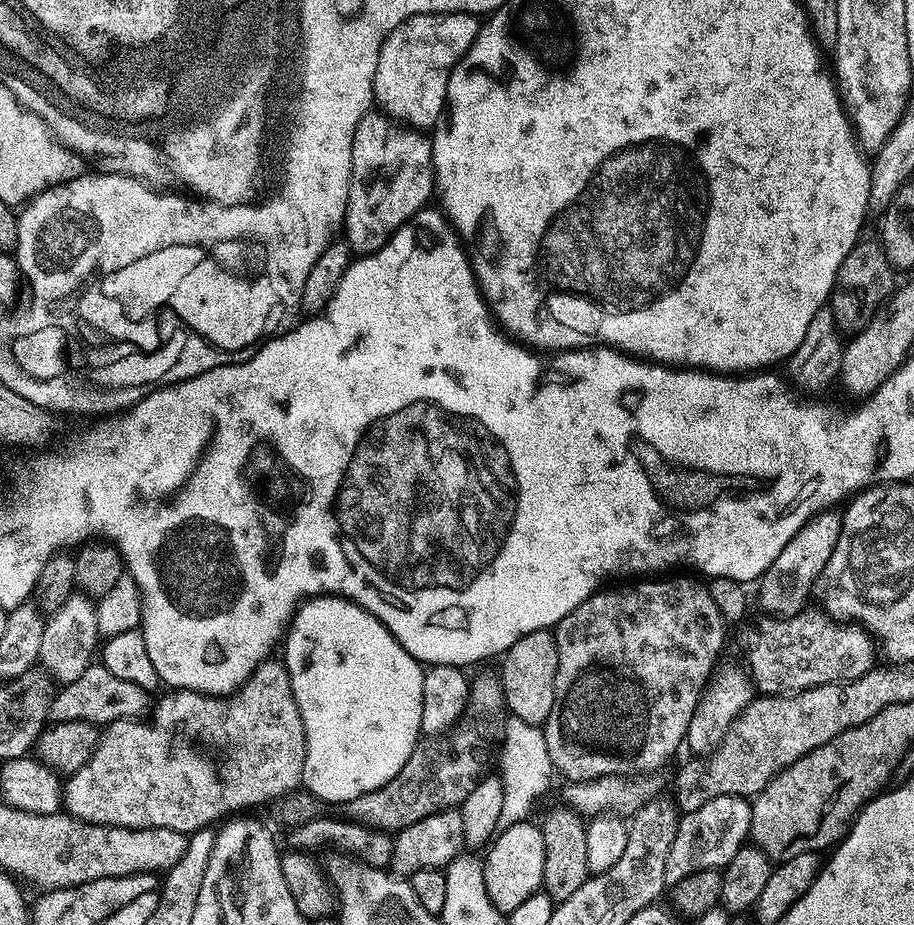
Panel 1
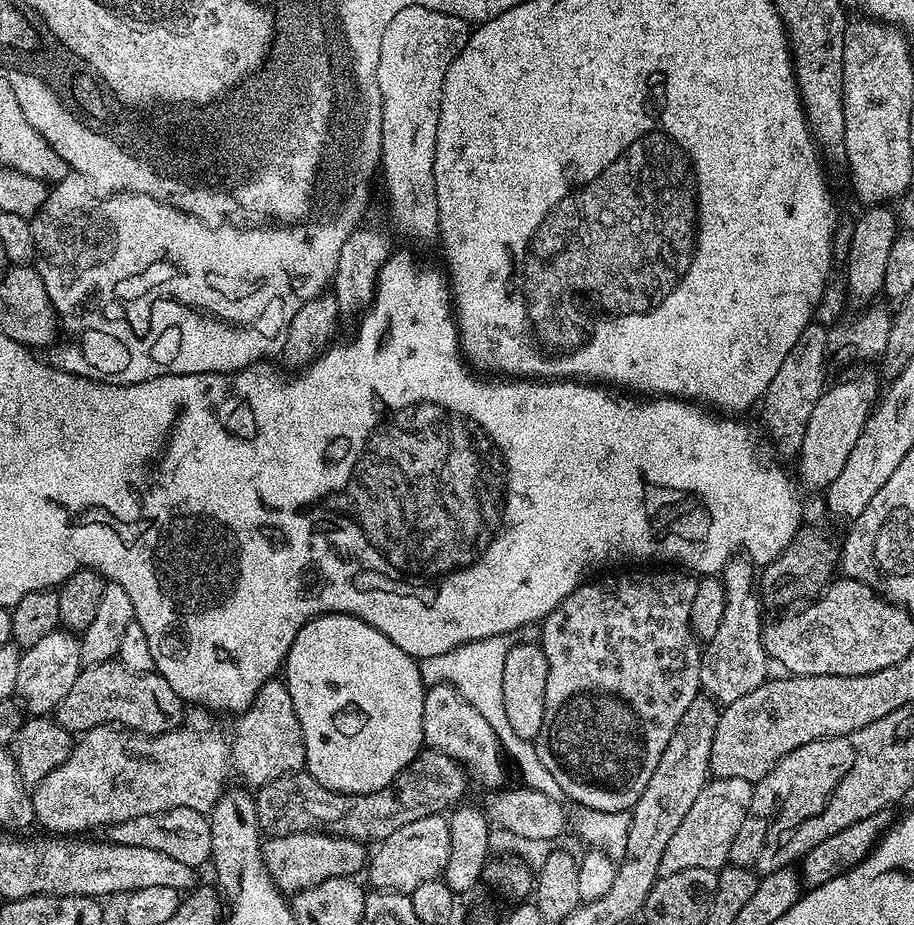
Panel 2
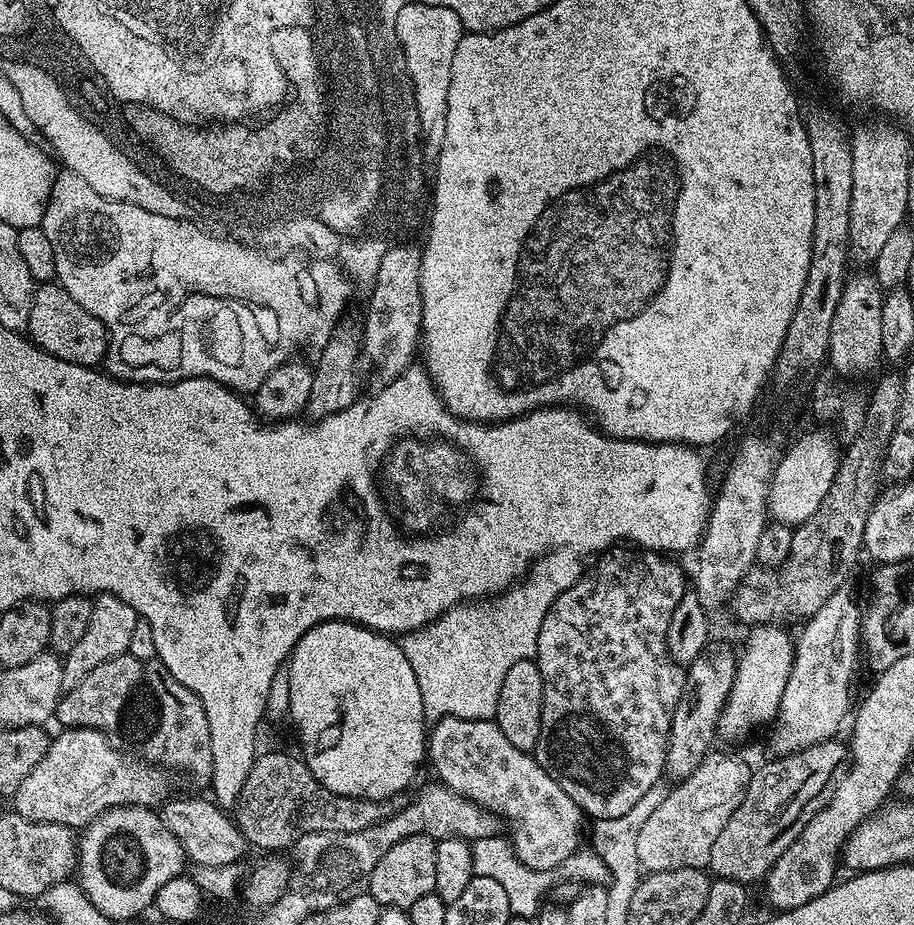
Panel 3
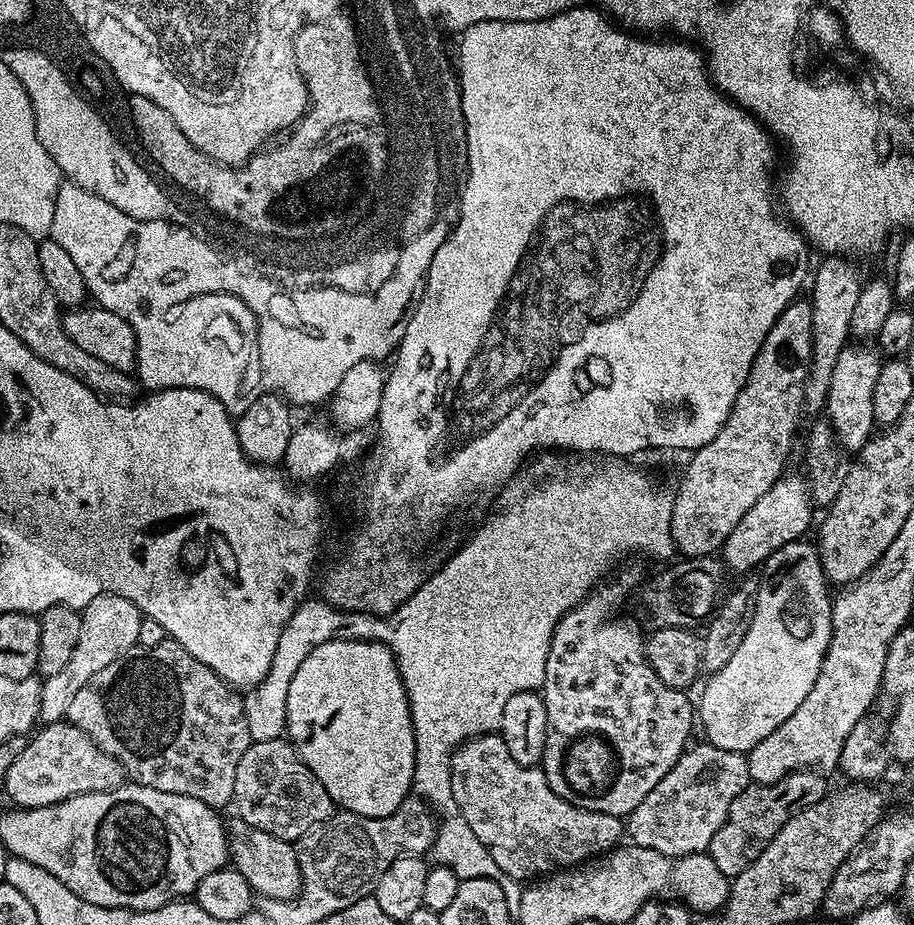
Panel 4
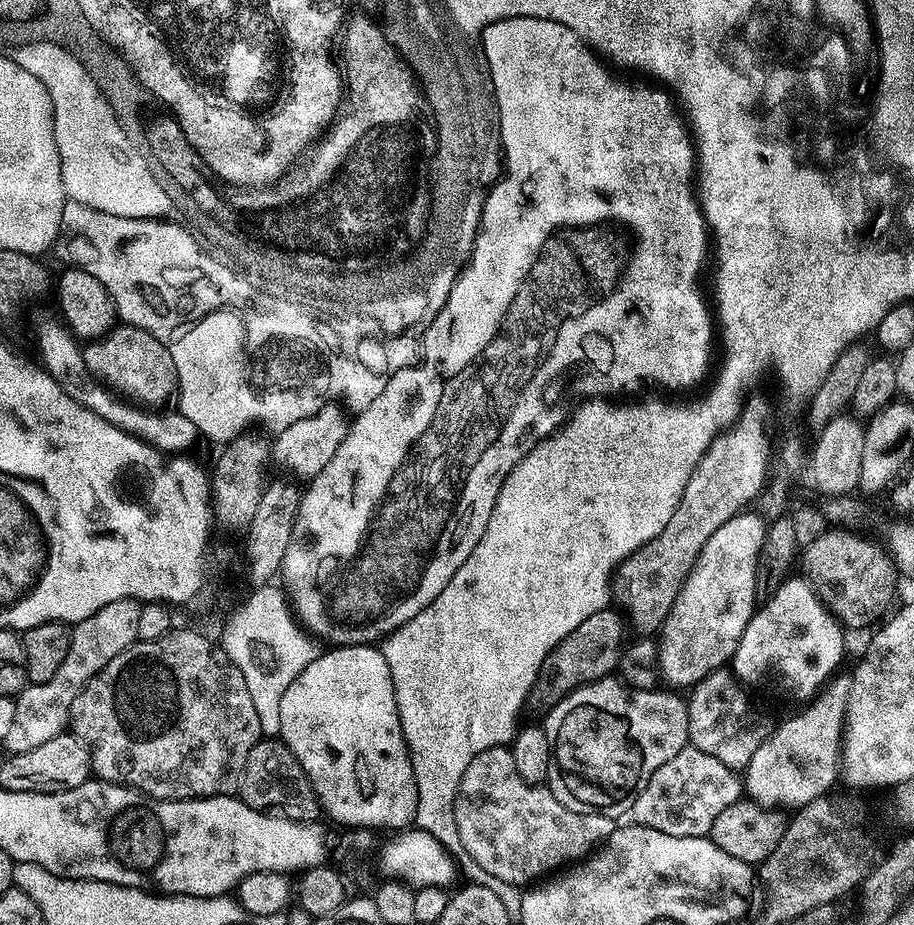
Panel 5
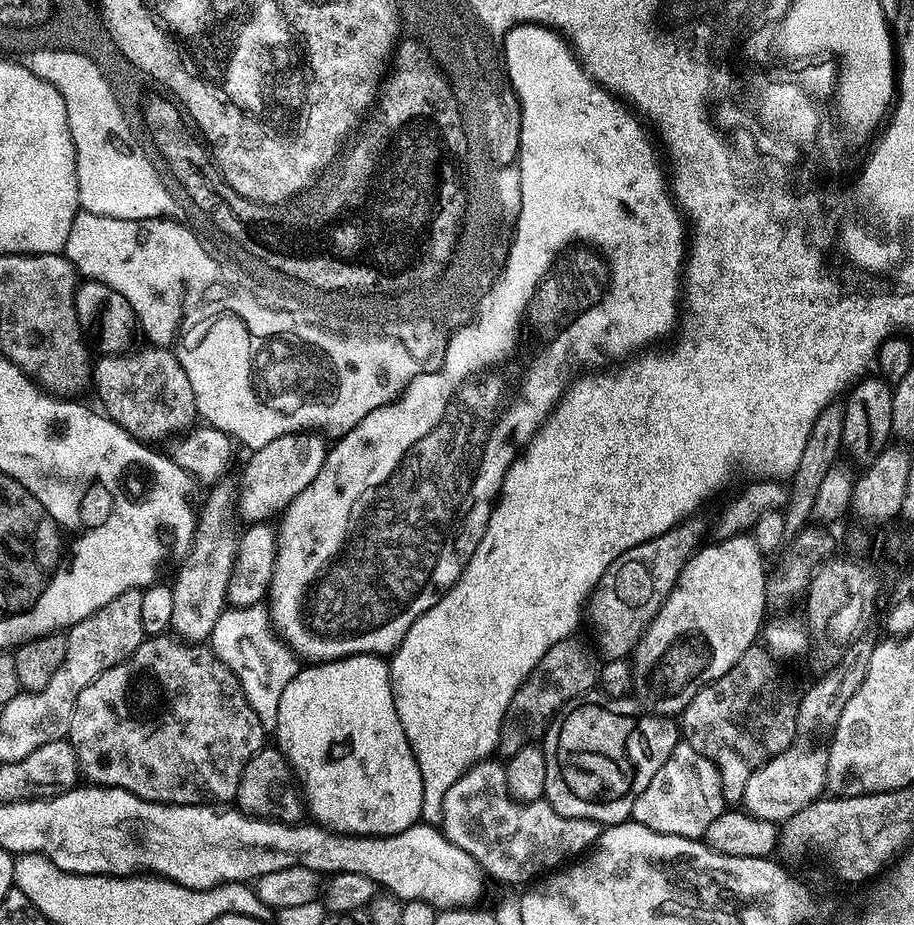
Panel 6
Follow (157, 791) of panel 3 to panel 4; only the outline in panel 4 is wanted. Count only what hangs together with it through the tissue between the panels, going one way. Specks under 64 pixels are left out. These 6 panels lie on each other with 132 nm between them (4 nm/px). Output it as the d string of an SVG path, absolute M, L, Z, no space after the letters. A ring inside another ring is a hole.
M61 722L58 724L45 724L25 743L22 754L14 758L10 770L6 770L6 782L2 785L3 791L8 791L8 796L13 805L21 808L37 808L50 806L63 800L69 800L83 792L109 792L112 788L119 788L125 783L126 773L119 762L110 754L103 752L93 740L73 724Z

